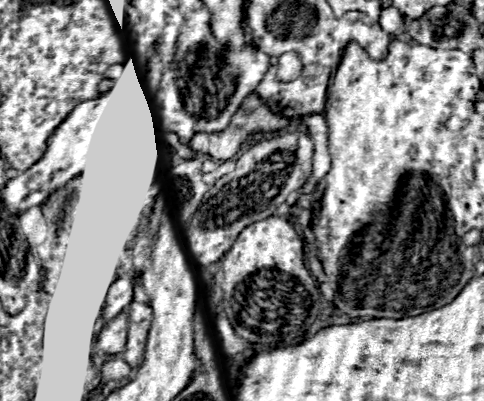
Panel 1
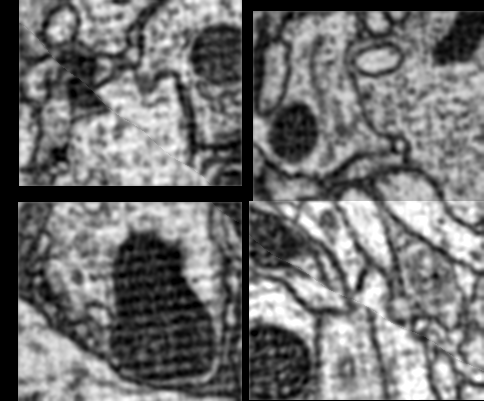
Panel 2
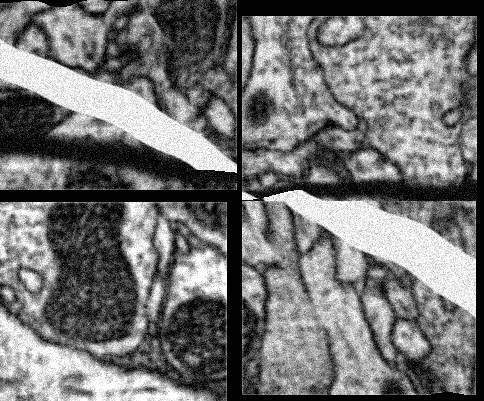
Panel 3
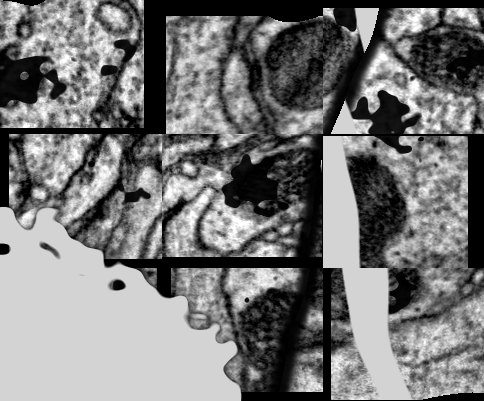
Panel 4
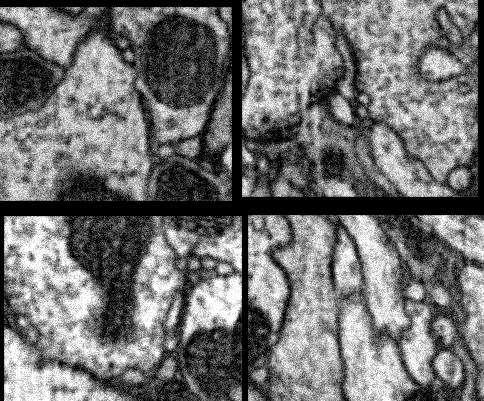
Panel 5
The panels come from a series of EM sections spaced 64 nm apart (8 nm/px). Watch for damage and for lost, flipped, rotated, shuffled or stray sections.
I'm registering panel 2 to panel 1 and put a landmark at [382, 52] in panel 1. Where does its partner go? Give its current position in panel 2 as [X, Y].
[137, 91]

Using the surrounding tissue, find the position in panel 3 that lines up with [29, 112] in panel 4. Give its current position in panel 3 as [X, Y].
[433, 131]

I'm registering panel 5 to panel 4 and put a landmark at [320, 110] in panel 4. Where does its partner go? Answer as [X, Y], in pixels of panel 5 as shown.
[167, 105]

